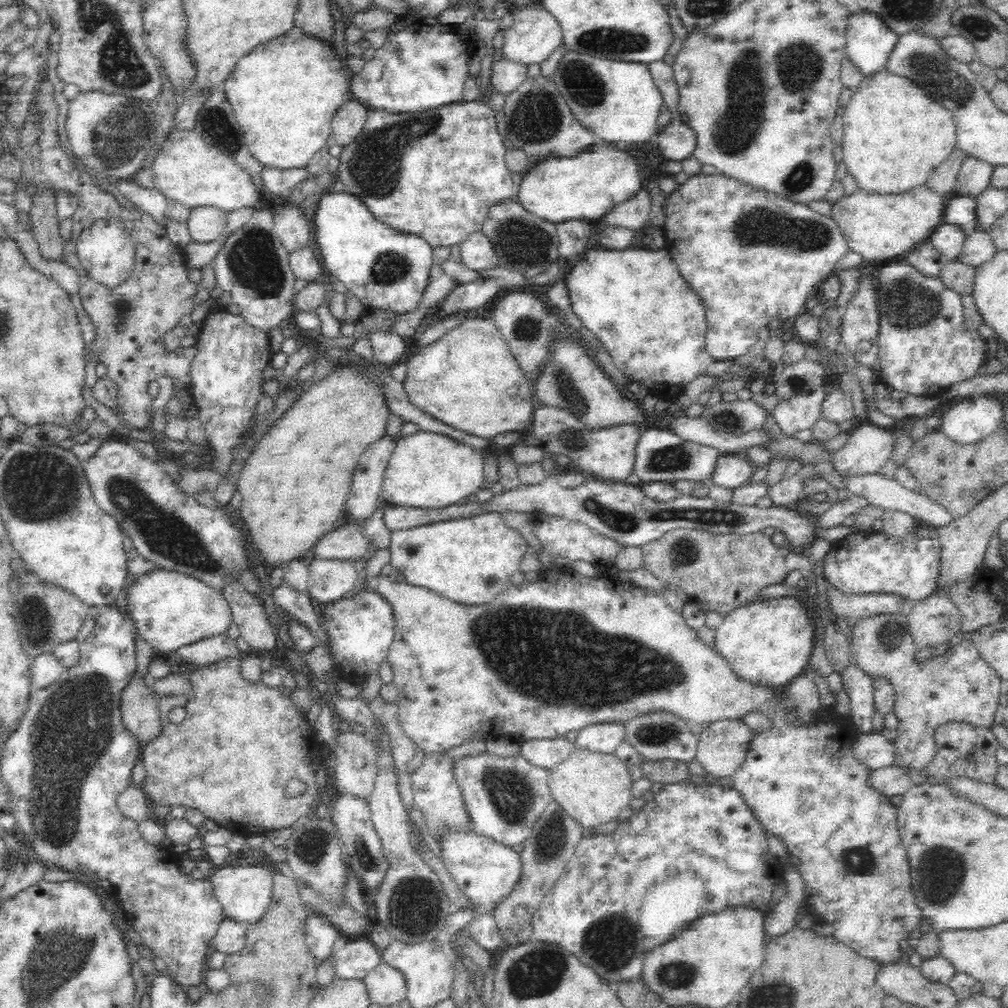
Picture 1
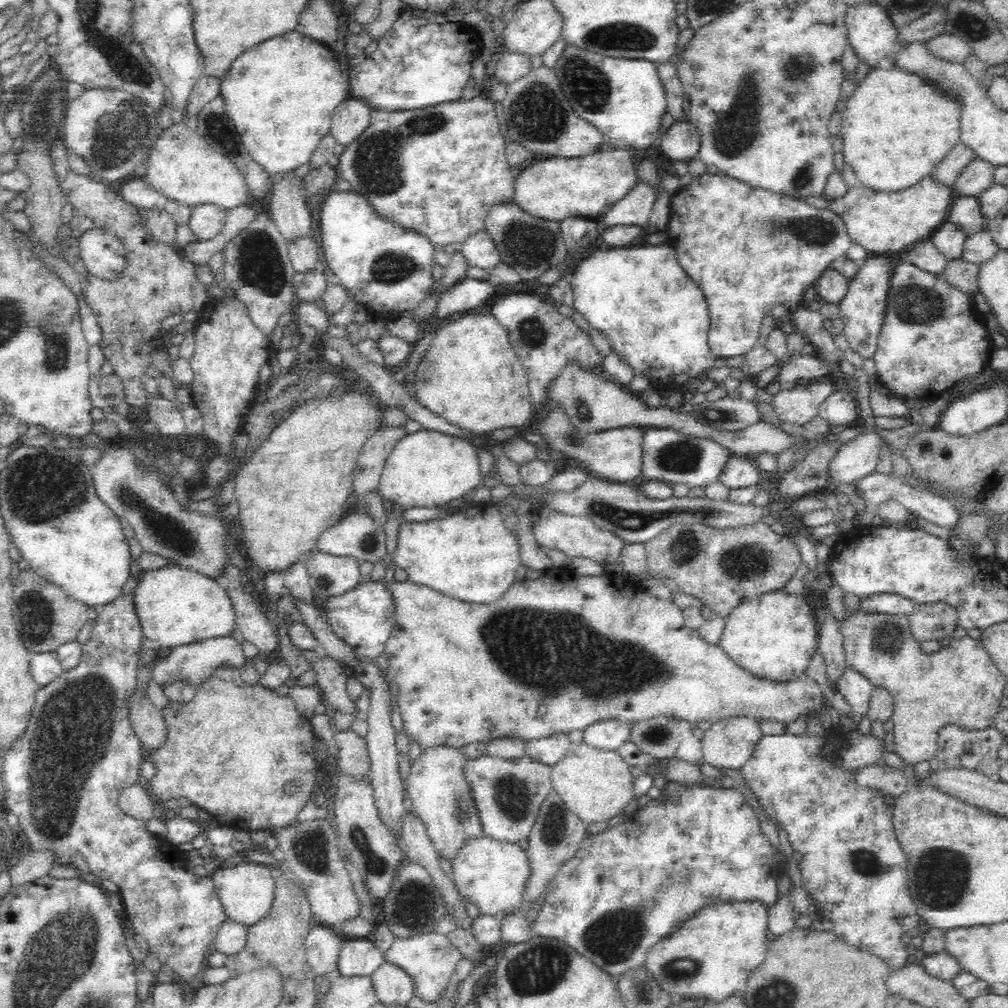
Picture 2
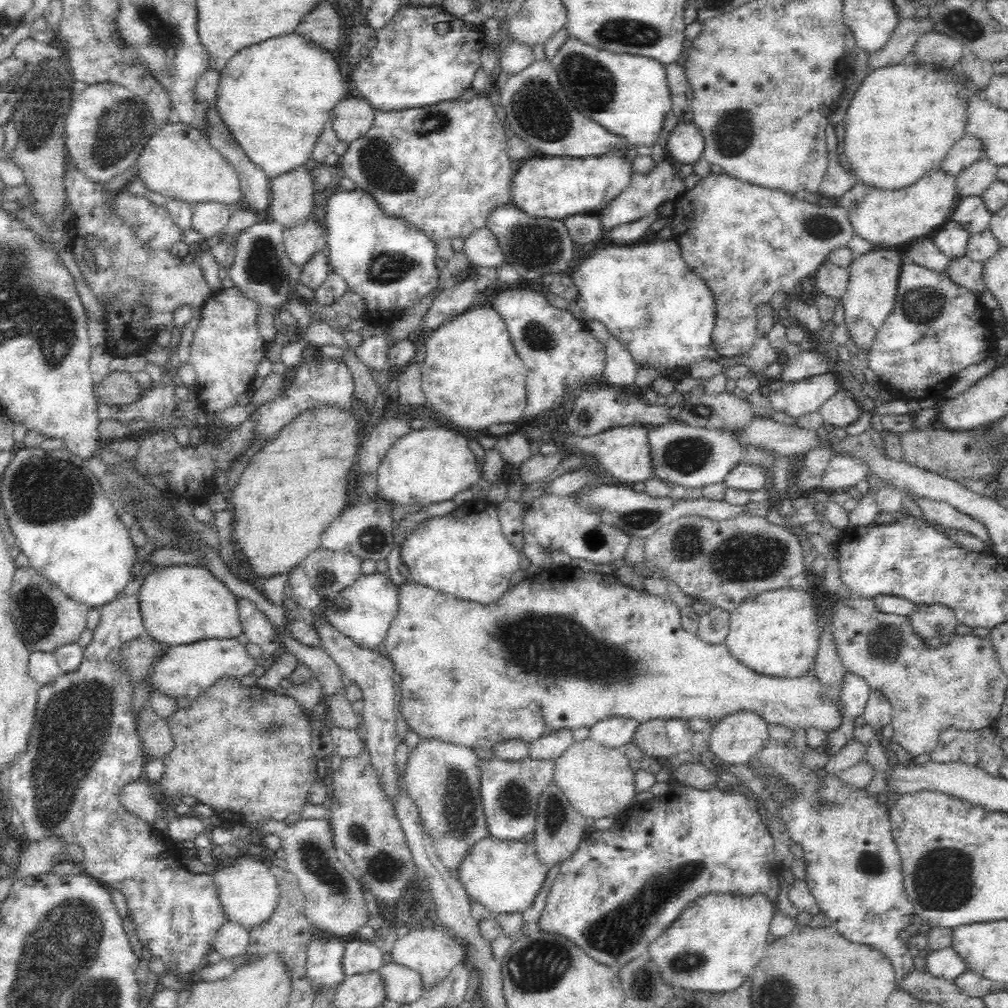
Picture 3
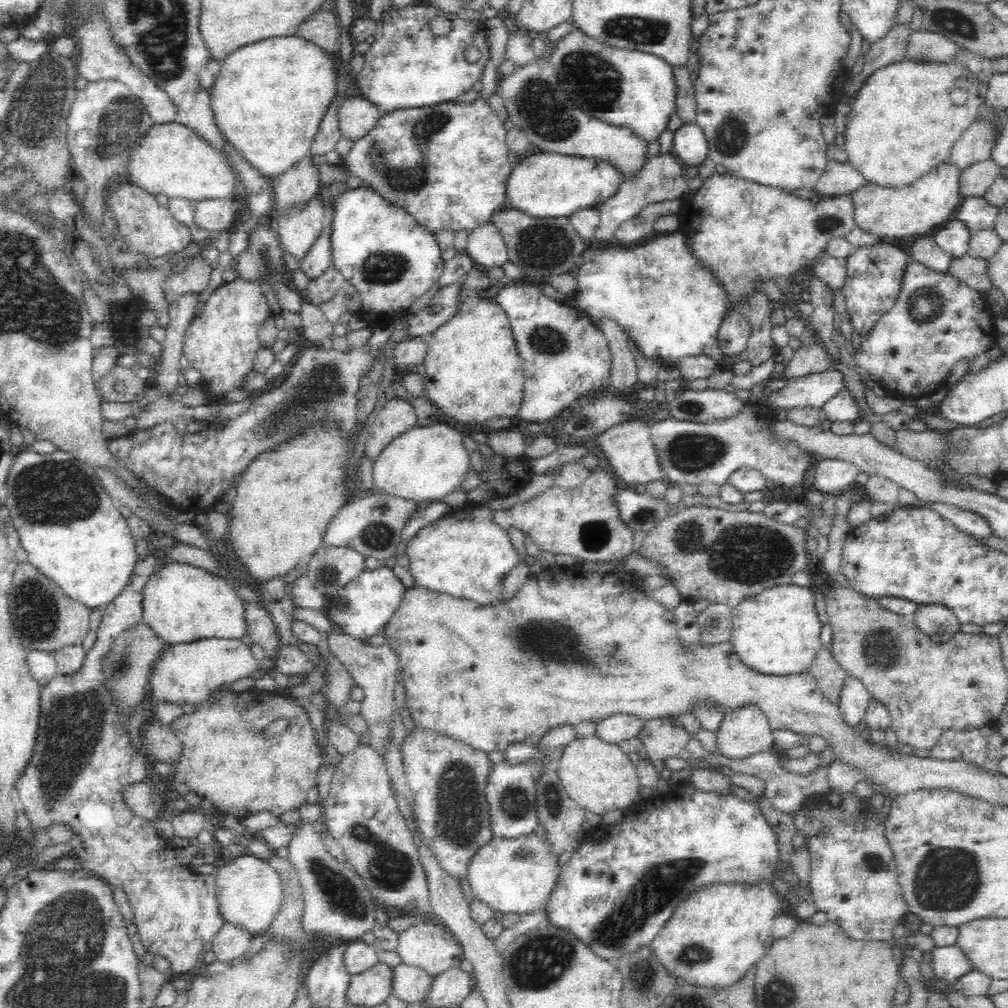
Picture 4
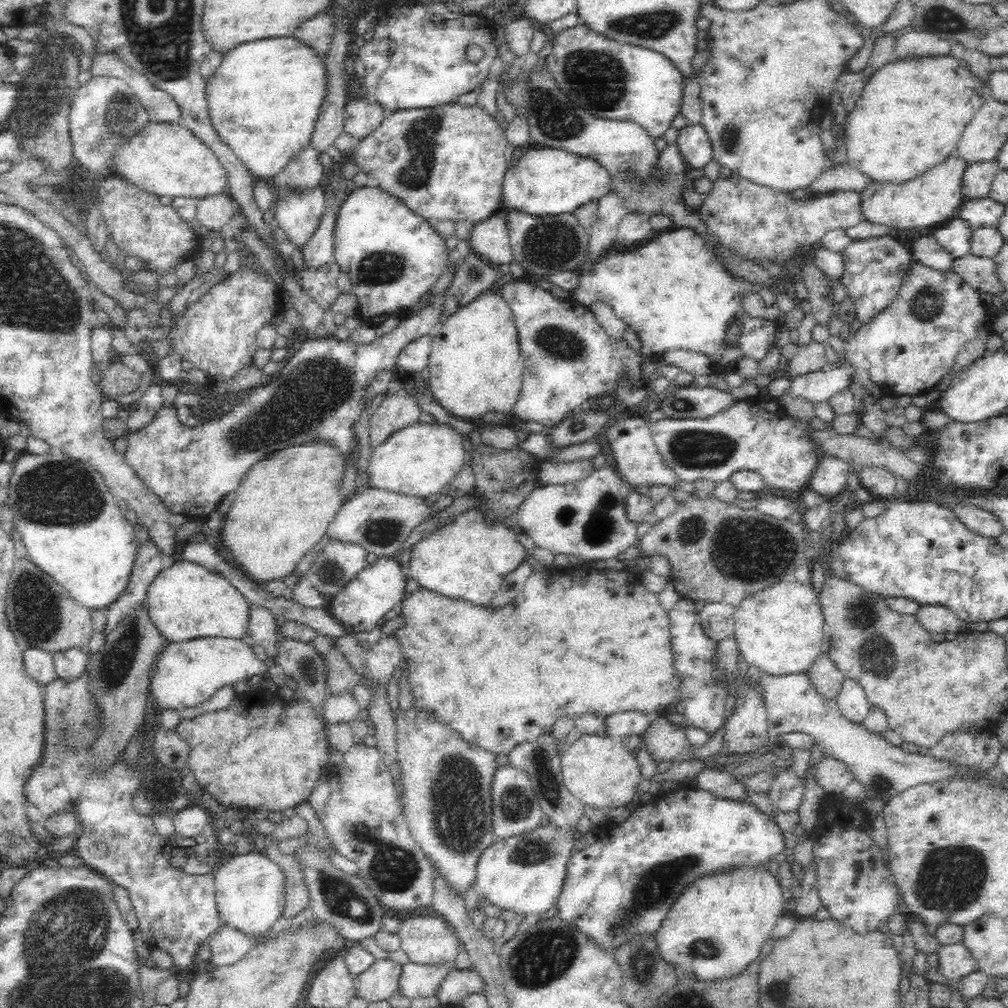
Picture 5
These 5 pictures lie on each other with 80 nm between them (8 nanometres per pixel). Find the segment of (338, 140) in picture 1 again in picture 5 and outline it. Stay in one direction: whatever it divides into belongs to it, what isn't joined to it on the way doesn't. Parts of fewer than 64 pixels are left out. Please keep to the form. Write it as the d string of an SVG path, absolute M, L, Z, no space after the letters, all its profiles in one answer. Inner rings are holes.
M366 98L346 103L343 132L357 142L368 137L385 120L387 111L382 103L369 103Z

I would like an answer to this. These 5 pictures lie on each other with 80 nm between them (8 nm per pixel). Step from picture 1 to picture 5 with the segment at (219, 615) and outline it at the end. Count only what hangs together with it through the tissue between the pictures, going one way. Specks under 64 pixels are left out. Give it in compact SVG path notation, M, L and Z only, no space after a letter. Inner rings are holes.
M176 559L171 566L162 570L150 584L146 600L150 619L168 641L178 642L198 637L224 637L240 640L248 632L251 612L249 601L224 576L206 570L205 566L194 561Z

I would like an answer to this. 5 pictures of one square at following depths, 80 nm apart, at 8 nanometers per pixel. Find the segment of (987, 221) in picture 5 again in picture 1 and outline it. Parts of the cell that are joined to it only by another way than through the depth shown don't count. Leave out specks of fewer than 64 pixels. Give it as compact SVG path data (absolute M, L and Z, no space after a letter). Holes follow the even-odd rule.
M950 195L944 214L944 222L959 226L966 235L978 230L975 197Z

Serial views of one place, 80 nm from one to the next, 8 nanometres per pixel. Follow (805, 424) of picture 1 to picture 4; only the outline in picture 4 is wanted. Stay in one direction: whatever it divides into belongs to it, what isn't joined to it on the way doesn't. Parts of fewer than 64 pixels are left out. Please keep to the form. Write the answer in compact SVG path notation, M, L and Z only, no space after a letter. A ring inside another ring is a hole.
M832 367L824 372L786 379L784 388L772 392L767 402L774 409L811 406L821 410L844 388L844 374Z

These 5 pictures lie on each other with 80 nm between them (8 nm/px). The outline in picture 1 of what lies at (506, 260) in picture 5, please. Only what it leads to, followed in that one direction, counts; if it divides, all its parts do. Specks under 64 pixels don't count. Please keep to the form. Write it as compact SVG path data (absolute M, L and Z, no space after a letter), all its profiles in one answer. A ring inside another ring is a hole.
M476 231L459 244L462 263L473 271L484 270L499 266L498 255L491 240L482 232Z

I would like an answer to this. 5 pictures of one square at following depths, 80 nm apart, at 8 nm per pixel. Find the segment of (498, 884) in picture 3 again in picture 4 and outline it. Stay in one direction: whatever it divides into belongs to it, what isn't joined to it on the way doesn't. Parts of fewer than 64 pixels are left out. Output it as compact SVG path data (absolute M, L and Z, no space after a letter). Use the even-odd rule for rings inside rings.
M541 829L516 838L493 837L470 860L468 882L473 896L501 915L545 910L560 876L560 855L554 851L554 843L548 839L548 833Z

